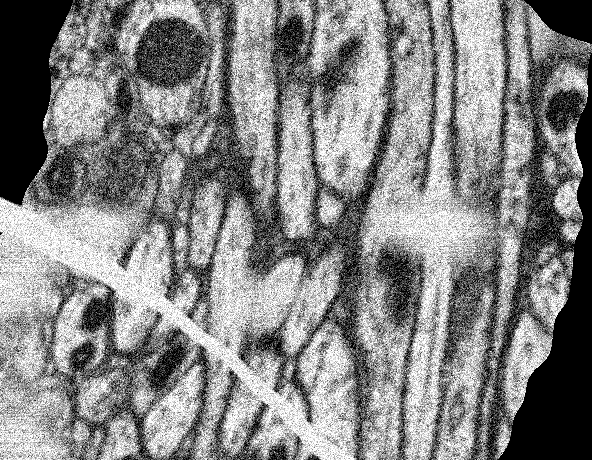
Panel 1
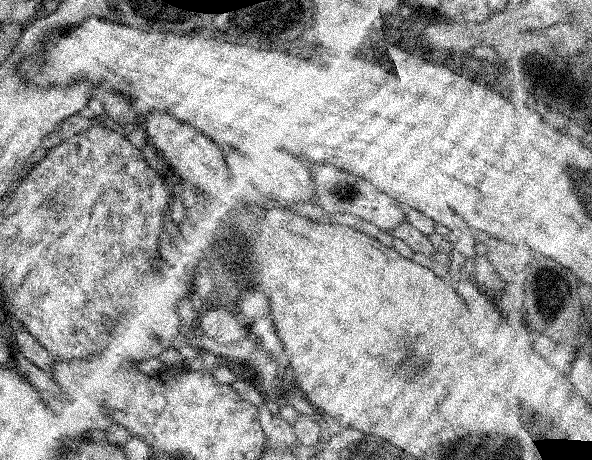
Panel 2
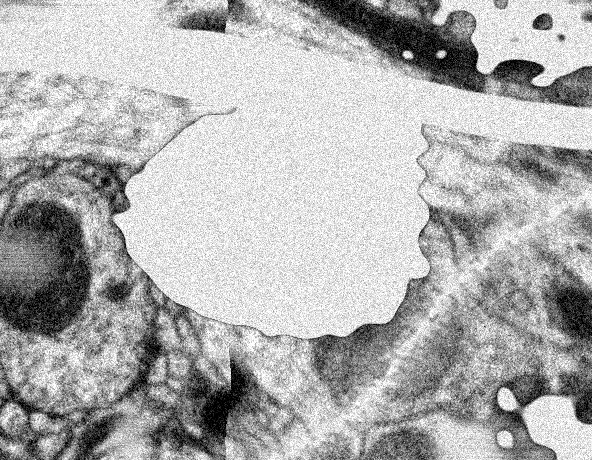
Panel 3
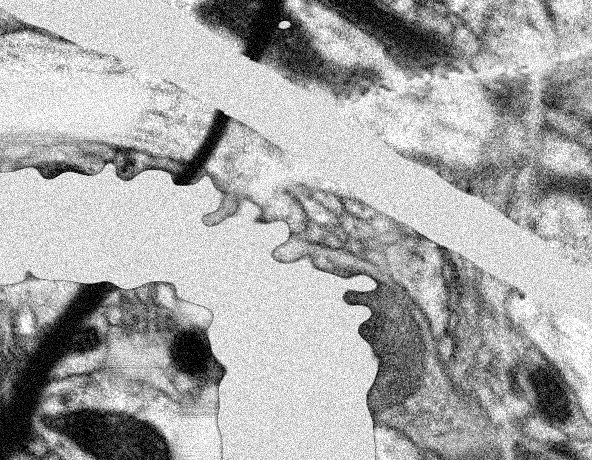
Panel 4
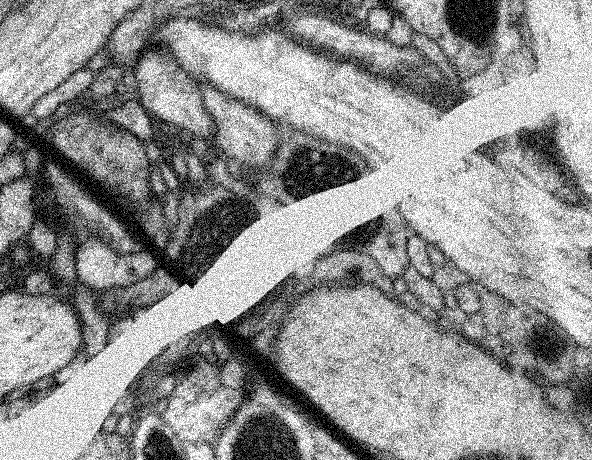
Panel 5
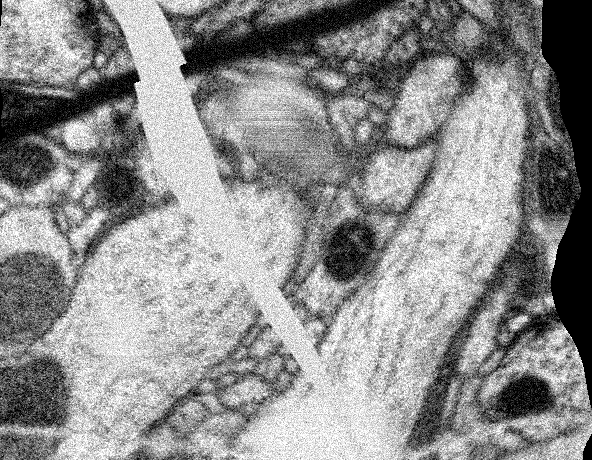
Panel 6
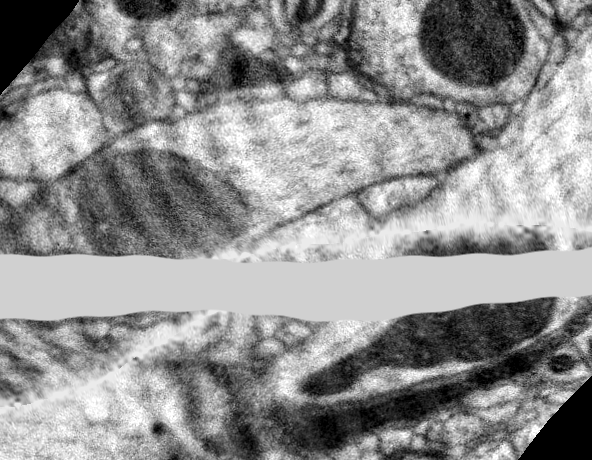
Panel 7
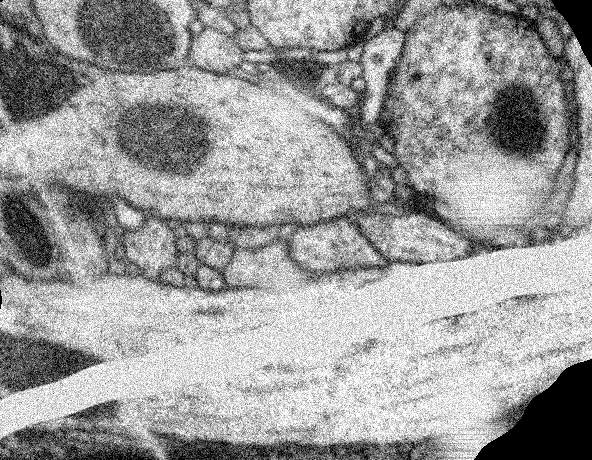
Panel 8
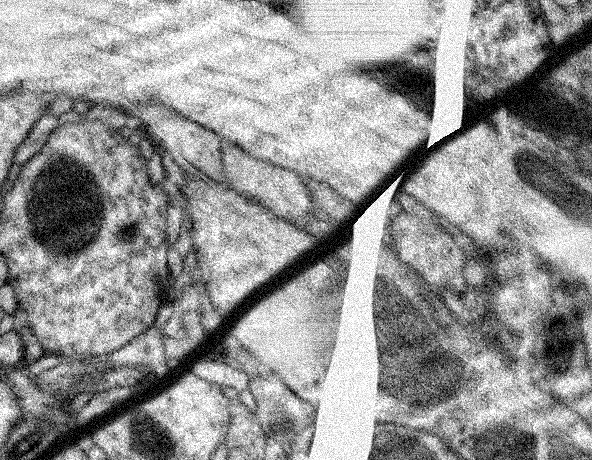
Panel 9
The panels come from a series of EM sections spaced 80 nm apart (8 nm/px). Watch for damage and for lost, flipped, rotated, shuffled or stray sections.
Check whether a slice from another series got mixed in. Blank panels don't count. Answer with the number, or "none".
1

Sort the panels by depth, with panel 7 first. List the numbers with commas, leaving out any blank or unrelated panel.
7, 4, 3, 9, 8, 2, 6, 5

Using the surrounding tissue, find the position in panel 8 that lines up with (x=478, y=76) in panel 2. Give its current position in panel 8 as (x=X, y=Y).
(x=205, y=452)

